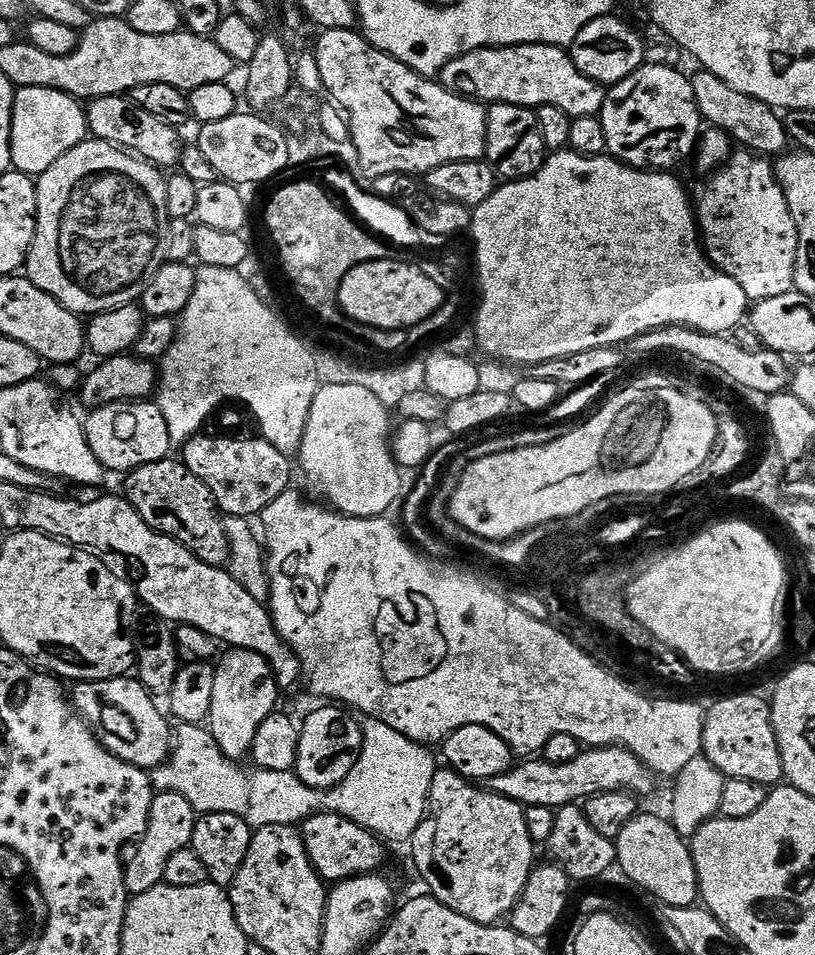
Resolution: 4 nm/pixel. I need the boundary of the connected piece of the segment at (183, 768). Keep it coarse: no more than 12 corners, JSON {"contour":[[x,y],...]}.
{"contour":[[368,718],[338,786],[247,772],[180,724],[156,792],[254,830],[333,812],[411,841],[438,770],[431,747]]}

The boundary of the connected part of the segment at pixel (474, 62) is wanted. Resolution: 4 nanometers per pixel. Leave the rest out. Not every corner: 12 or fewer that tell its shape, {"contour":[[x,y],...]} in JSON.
{"contour":[[552,44],[479,48],[439,83],[477,102],[599,116],[605,85]]}

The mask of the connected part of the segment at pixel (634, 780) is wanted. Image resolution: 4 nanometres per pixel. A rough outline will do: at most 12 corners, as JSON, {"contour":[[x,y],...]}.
{"contour":[[625,748],[574,762],[528,758],[488,791],[559,810],[594,794],[648,794],[654,773]]}

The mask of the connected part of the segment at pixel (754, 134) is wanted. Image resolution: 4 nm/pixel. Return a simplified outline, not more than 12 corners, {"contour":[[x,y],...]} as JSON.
{"contour":[[703,70],[700,119],[765,158],[789,151],[777,109]]}

